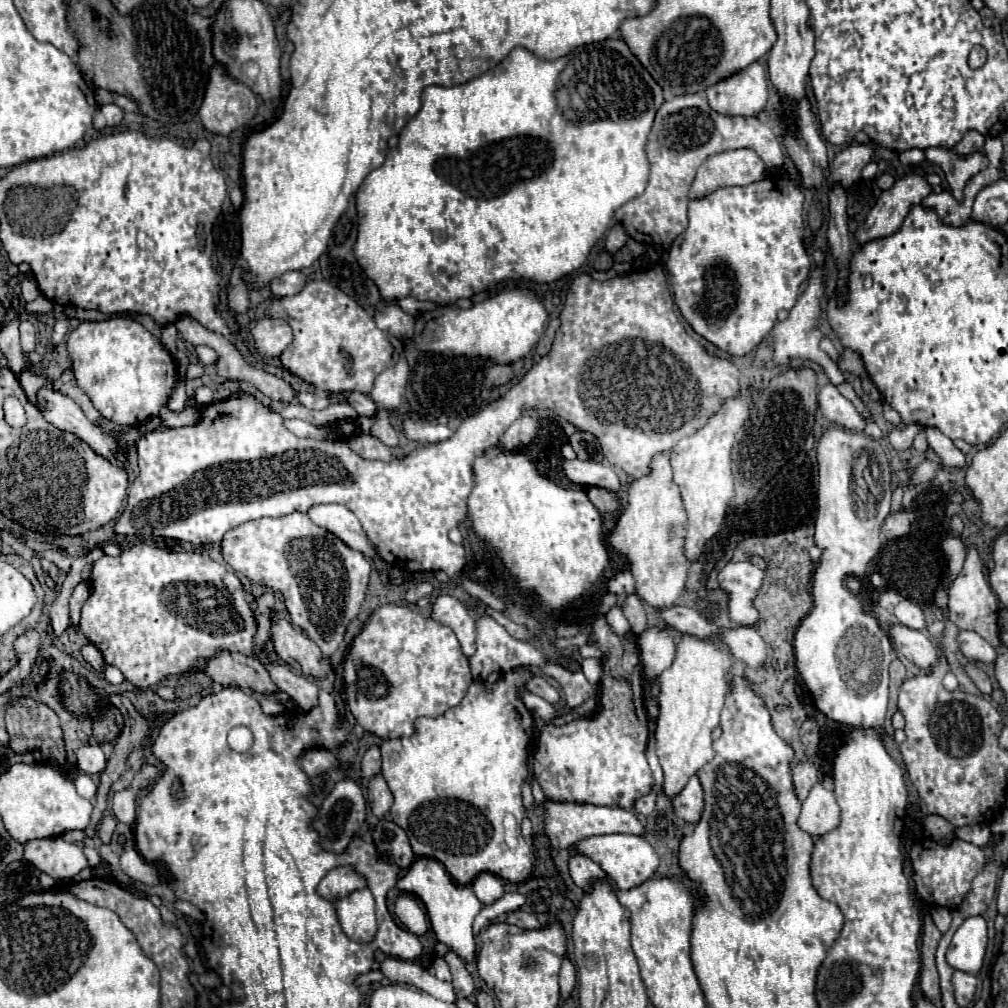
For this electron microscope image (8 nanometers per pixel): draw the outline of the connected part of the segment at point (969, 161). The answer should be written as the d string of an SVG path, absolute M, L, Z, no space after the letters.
M928 147L926 149L926 159L934 165L940 165L942 171L946 173L946 179L950 183L954 199L962 201L964 197L964 185L966 181L976 175L978 171L988 167L988 157L978 149L966 157L960 157L954 153L954 149L946 147Z

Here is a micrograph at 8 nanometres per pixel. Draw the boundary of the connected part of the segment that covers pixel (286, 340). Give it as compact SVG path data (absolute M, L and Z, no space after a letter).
M260 319L250 331L254 337L254 345L264 357L278 357L292 341L290 327L280 319Z

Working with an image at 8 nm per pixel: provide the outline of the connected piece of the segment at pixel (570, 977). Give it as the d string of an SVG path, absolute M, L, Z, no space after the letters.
M564 959L562 971L560 971L560 995L562 995L562 999L570 997L570 993L574 991L574 985L576 985L576 969L568 959Z

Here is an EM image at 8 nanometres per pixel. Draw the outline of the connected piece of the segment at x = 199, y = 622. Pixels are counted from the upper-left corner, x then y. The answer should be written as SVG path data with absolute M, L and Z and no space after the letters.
M138 543L120 557L104 555L98 559L92 567L90 585L92 595L82 607L80 631L102 651L106 663L118 667L124 679L132 685L140 689L156 687L162 679L202 671L200 661L214 659L222 651L236 651L262 661L272 681L280 687L280 691L288 693L288 697L294 699L300 709L310 711L316 707L318 687L312 681L308 681L304 675L296 675L288 665L274 663L266 651L254 653L254 635L258 625L254 609L246 599L246 589L234 571L222 563L212 561L208 555L196 551L168 551L148 543Z

